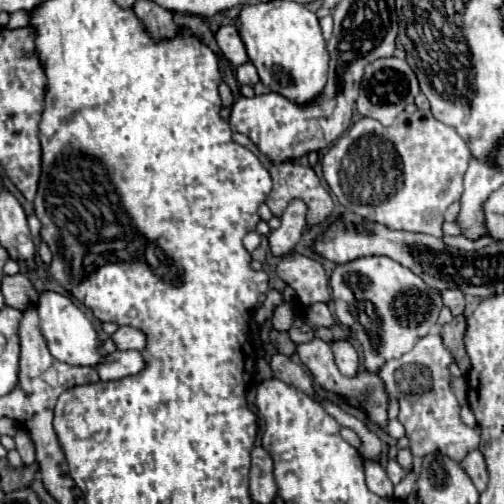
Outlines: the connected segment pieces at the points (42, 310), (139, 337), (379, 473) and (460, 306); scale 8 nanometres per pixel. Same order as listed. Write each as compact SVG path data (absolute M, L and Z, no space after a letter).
M52 291L40 293L38 315L40 315L40 331L46 339L46 345L58 361L70 365L90 365L90 367L102 361L102 355L98 353L98 335L88 317L74 305L70 297L62 297Z
M118 327L116 333L112 333L112 341L116 343L116 349L136 349L142 351L146 347L146 335L140 333L134 327Z
M366 461L364 463L366 467L366 485L372 493L380 495L382 499L392 499L392 481L388 479L386 471L382 465L374 463L374 461Z
M446 289L442 291L444 305L452 311L452 315L462 315L464 313L464 295L458 289Z

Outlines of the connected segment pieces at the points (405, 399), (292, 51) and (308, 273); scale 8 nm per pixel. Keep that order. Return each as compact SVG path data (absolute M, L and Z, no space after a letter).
M430 333L420 339L412 347L412 351L408 351L400 359L390 359L380 369L380 377L388 395L392 399L398 399L400 403L398 421L404 425L406 437L410 439L410 451L416 457L440 451L450 459L462 461L468 451L478 449L480 435L476 429L470 429L460 421L460 405L448 383L450 371L446 369L446 365L452 361L454 357L444 347L442 337L438 333Z
M270 1L260 5L248 5L240 13L240 35L246 45L250 61L258 69L260 81L270 91L302 107L312 103L312 99L316 99L316 95L324 91L324 83L328 79L328 49L318 25L318 17L312 11L308 11L304 5L292 1Z
M290 253L288 257L284 257L278 263L276 275L294 289L296 303L300 303L300 305L294 305L298 309L298 313L302 313L308 305L332 301L328 275L326 275L322 263L318 263L306 255Z

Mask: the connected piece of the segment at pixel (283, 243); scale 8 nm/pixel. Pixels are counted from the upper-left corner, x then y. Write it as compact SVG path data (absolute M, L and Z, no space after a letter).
M294 199L288 209L282 215L282 225L270 233L270 251L274 257L288 255L294 245L302 237L302 229L306 225L306 205L298 199Z

